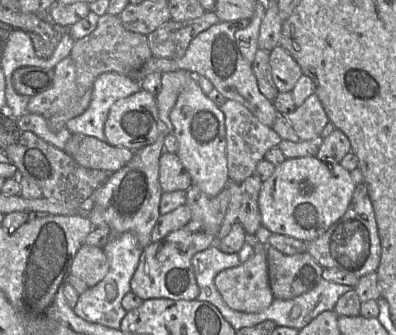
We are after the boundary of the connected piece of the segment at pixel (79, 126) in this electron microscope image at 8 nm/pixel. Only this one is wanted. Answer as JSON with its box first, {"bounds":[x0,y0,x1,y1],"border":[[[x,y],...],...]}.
{"bounds":[66,72,140,142],"border":[[[115,72],[99,75],[93,84],[89,107],[81,115],[66,122],[71,134],[82,134],[106,142],[104,124],[111,106],[118,100],[140,91],[140,82]]]}

